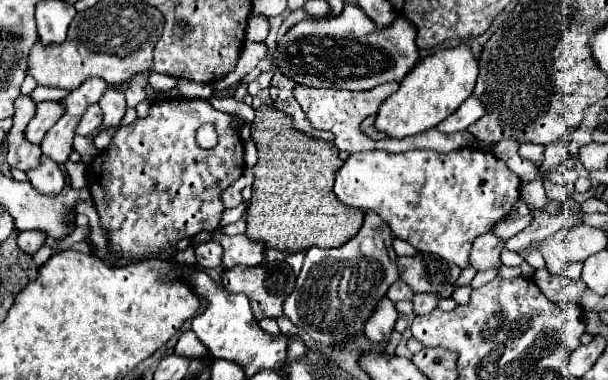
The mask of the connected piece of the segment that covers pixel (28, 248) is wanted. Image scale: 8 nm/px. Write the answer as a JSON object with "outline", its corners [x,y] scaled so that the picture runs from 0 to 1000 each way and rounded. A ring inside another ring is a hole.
{"outline":[[[49,605],[49,611],[33,611],[30,616],[30,653],[43,668],[56,668],[76,632],[76,616],[66,605]]]}

